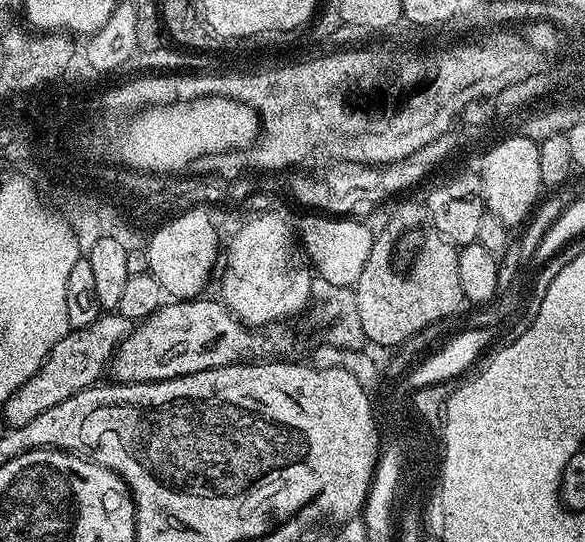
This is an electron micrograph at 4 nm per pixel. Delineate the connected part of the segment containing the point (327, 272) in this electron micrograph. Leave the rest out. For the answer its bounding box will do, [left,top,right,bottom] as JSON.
[297,213,373,289]

